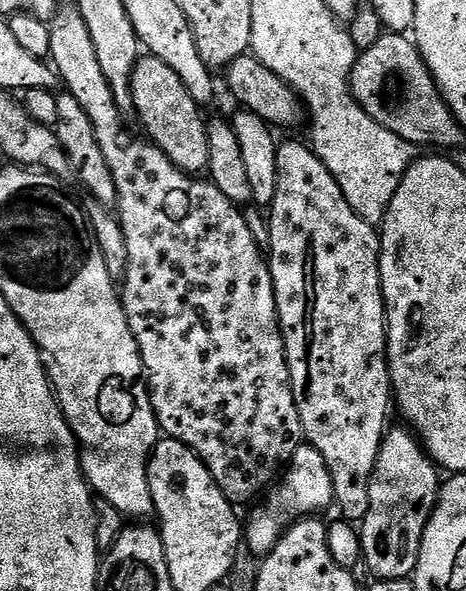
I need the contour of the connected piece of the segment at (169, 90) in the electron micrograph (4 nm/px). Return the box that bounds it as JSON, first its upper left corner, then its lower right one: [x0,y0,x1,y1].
[132,53,210,177]

